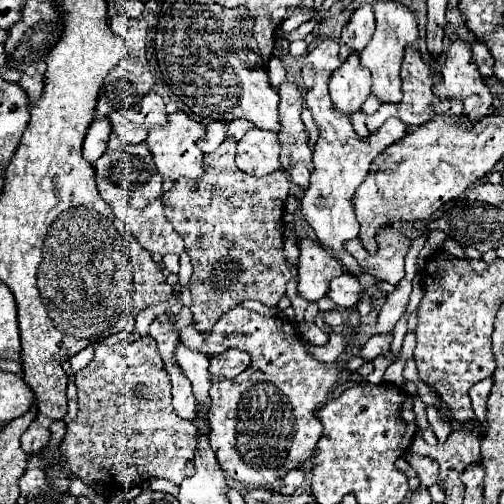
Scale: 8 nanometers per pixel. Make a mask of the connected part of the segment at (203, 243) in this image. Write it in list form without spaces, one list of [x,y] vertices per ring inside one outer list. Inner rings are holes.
[[[226,137],[220,147],[204,155],[206,173],[200,179],[178,179],[162,195],[164,215],[174,231],[182,235],[194,265],[190,293],[194,305],[194,327],[202,333],[244,299],[262,301],[274,307],[286,293],[286,283],[296,275],[296,267],[284,255],[282,213],[290,193],[290,177],[276,171],[266,177],[242,173],[236,163],[236,139]]]

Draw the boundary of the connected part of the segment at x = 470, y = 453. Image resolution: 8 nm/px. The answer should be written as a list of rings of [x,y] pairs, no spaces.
[[[480,427],[456,429],[444,443],[428,445],[424,439],[414,439],[410,449],[418,455],[432,457],[440,465],[440,479],[446,477],[448,469],[464,471],[468,465],[480,461]]]

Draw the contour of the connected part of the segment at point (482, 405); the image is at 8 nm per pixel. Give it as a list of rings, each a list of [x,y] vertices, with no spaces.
[[[488,377],[480,383],[476,383],[472,389],[470,389],[470,399],[472,399],[472,409],[474,409],[474,415],[478,419],[478,423],[486,429],[486,401],[488,401],[488,393],[492,389],[492,383],[494,379]]]

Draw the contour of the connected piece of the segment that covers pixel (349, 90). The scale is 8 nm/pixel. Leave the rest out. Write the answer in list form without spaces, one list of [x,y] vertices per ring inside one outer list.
[[[352,53],[330,79],[330,97],[342,113],[354,113],[370,93],[370,71],[360,65],[358,53]]]

